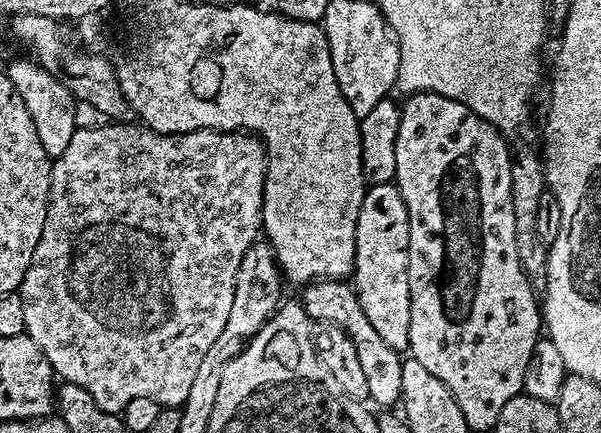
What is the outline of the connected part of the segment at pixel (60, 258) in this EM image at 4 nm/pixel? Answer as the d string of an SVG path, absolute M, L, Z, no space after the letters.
M109 123L93 129L77 128L66 151L52 161L52 185L48 188L48 210L38 247L32 256L24 282L18 290L22 311L26 311L26 336L34 339L61 382L86 390L102 411L119 414L130 399L154 399L161 407L180 407L192 393L200 369L205 368L206 351L222 335L230 306L234 304L234 283L242 255L257 240L264 211L264 176L268 170L266 146L248 131L189 129L187 133L154 133L136 123Z

